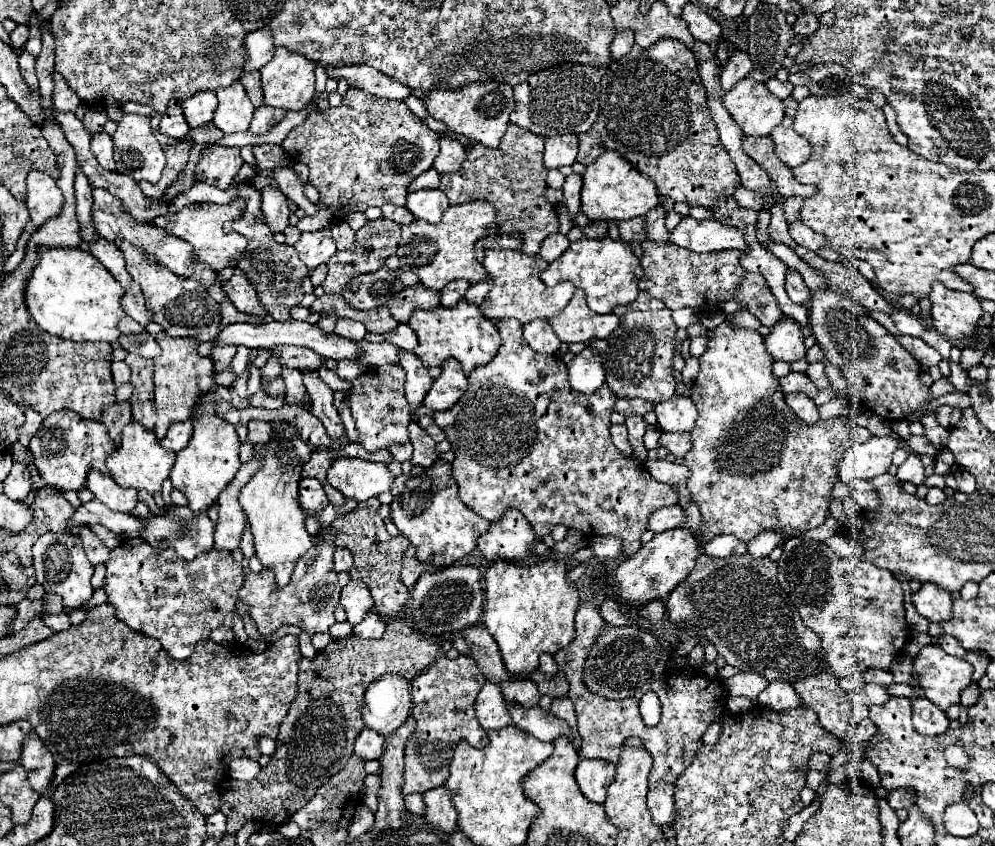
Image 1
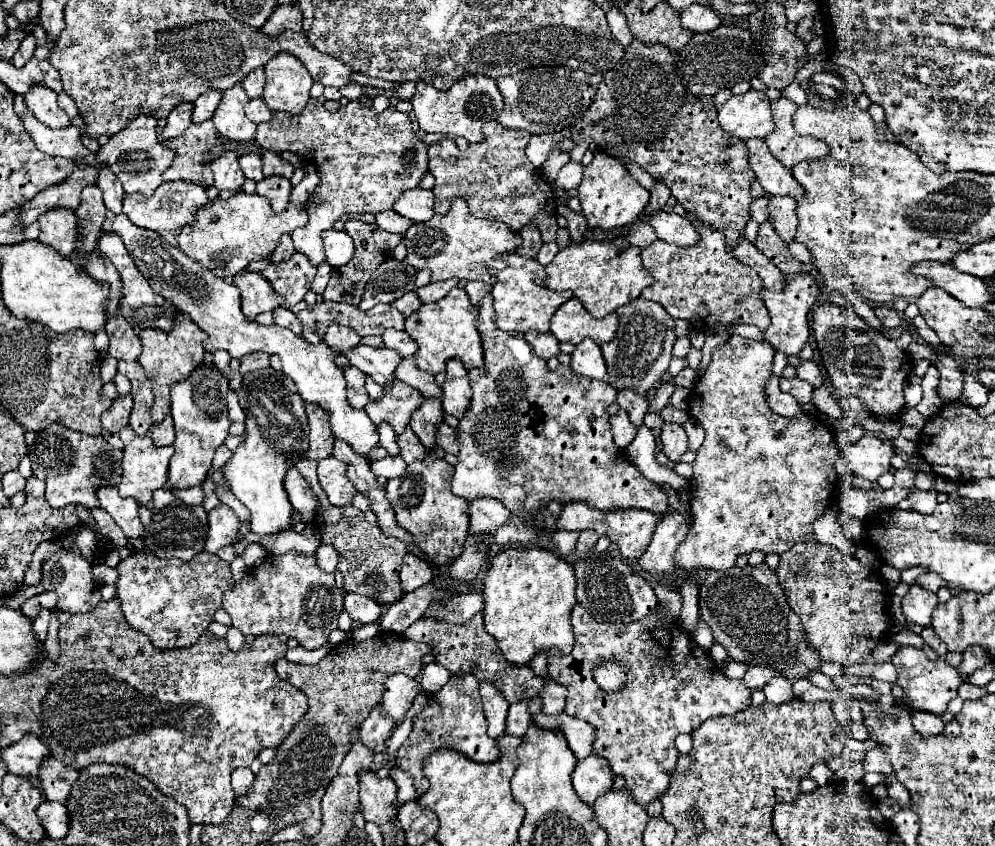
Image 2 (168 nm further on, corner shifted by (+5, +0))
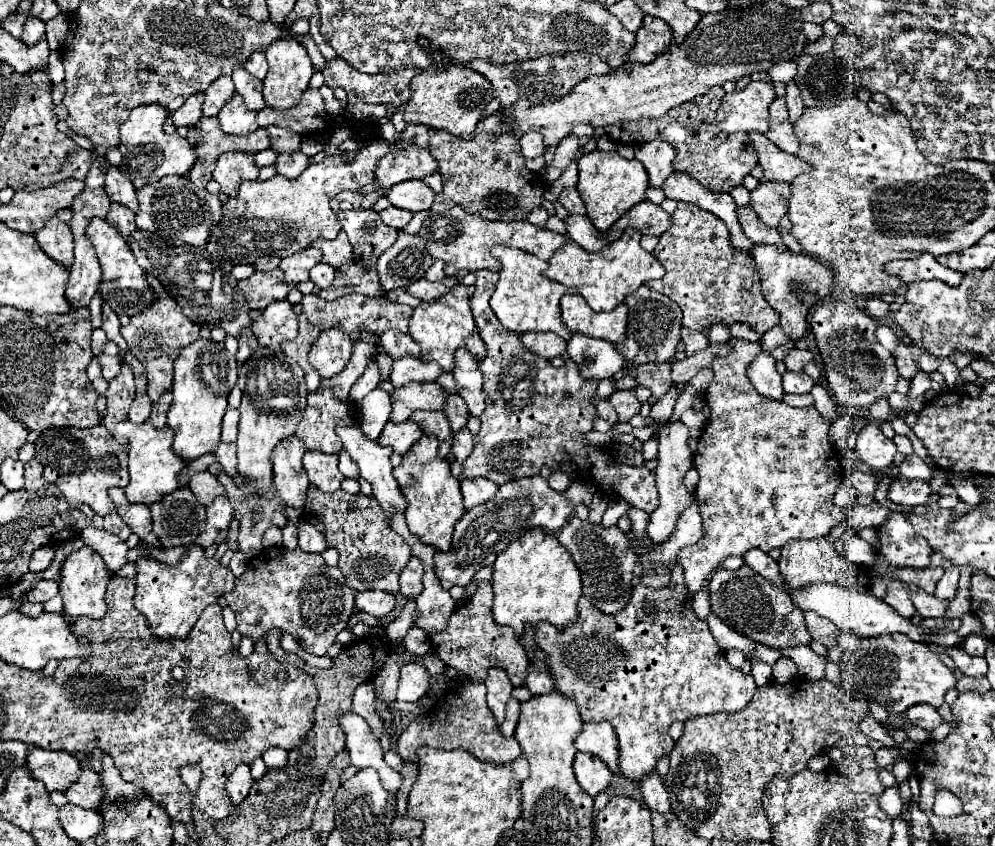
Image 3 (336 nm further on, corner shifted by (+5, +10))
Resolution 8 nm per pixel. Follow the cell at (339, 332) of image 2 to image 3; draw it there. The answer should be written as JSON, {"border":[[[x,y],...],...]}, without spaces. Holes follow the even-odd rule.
{"border":[[[338,328],[322,330],[318,340],[312,344],[312,350],[308,354],[310,364],[318,370],[322,378],[330,378],[348,364],[352,354],[352,340],[350,336],[344,336]]]}

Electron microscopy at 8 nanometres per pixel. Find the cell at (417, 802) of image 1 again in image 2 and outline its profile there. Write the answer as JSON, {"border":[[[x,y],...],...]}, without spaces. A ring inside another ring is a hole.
{"border":[[[394,768],[394,772],[390,774],[390,778],[398,784],[398,802],[406,802],[406,800],[412,800],[412,798],[416,800],[418,798],[410,774],[402,772],[400,768]]]}

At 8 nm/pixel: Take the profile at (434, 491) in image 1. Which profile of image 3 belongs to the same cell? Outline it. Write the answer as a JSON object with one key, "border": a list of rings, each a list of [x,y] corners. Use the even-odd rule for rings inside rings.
{"border":[[[422,436],[408,454],[404,454],[404,460],[398,468],[394,468],[394,478],[400,486],[400,492],[404,494],[408,508],[404,510],[408,528],[412,534],[416,534],[424,544],[436,546],[438,550],[448,550],[454,524],[462,518],[464,504],[462,504],[462,492],[458,478],[450,472],[450,462],[444,458],[438,458],[438,440],[436,436]]]}

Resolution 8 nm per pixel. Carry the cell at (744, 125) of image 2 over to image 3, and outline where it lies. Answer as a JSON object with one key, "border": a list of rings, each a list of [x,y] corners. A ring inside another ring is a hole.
{"border":[[[750,82],[744,90],[724,94],[716,112],[716,124],[722,132],[768,132],[768,106],[776,98],[770,82]]]}

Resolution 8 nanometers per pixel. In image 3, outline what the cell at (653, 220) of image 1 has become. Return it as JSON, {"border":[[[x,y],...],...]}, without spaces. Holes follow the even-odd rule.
{"border":[[[650,142],[642,144],[634,150],[636,160],[640,160],[650,176],[650,186],[660,188],[664,180],[672,174],[672,160],[676,156],[676,150],[668,142]]]}

